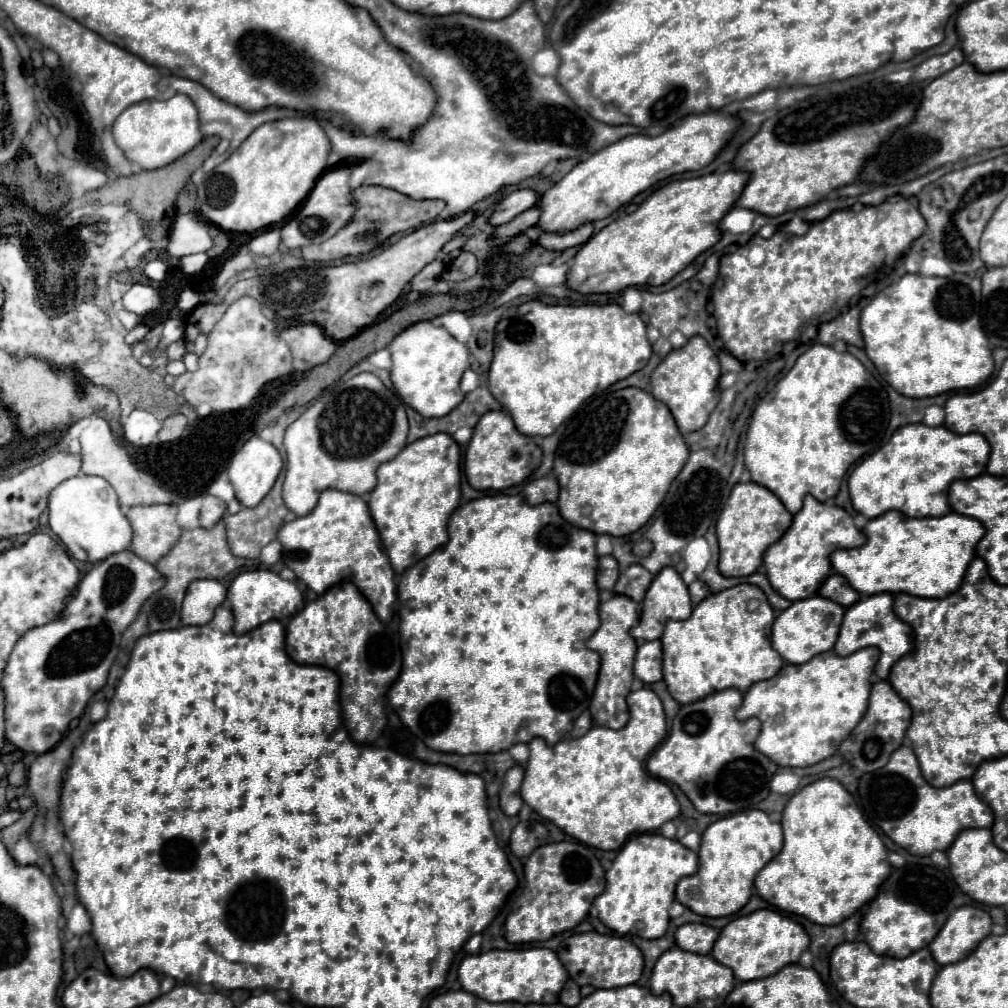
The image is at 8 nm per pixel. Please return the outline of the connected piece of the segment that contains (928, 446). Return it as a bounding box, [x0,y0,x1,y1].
[849,424,989,518]

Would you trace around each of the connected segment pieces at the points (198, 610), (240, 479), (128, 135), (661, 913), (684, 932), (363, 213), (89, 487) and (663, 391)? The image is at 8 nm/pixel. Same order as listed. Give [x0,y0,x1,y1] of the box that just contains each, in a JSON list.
[[181,580,227,626],[227,436,283,506],[113,94,201,170],[595,834,697,938],[675,924,717,954],[303,186,445,262],[49,476,131,562],[651,336,721,434]]

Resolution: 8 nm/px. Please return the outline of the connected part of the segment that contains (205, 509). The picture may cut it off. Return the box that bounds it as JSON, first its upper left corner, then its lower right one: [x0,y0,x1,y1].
[201,496,227,528]

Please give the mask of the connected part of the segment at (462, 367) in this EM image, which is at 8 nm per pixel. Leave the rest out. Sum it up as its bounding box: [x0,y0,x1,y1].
[389,322,469,416]

